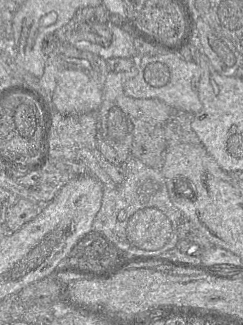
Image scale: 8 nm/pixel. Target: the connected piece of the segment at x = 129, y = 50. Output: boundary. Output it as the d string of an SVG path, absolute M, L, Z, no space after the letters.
M114 24L111 25L111 42L108 46L89 41L79 41L74 43L73 46L78 50L96 54L106 61L114 57L137 57L133 34Z

